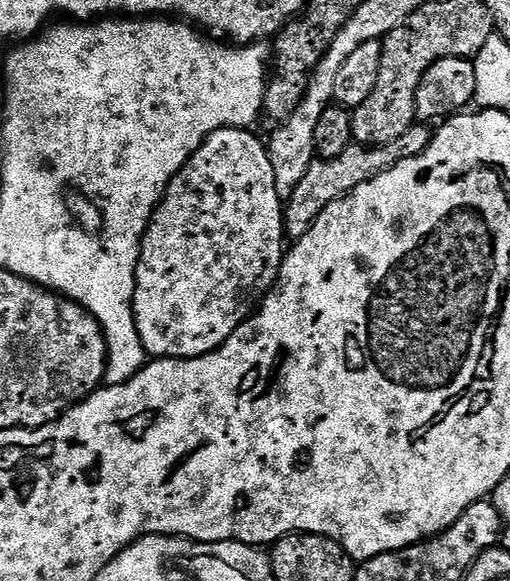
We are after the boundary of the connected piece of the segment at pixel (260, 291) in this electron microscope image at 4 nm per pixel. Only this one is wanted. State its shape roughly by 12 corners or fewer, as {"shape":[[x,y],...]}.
{"shape":[[251,130],[210,133],[140,241],[158,359],[217,351],[276,282],[282,199]]}

